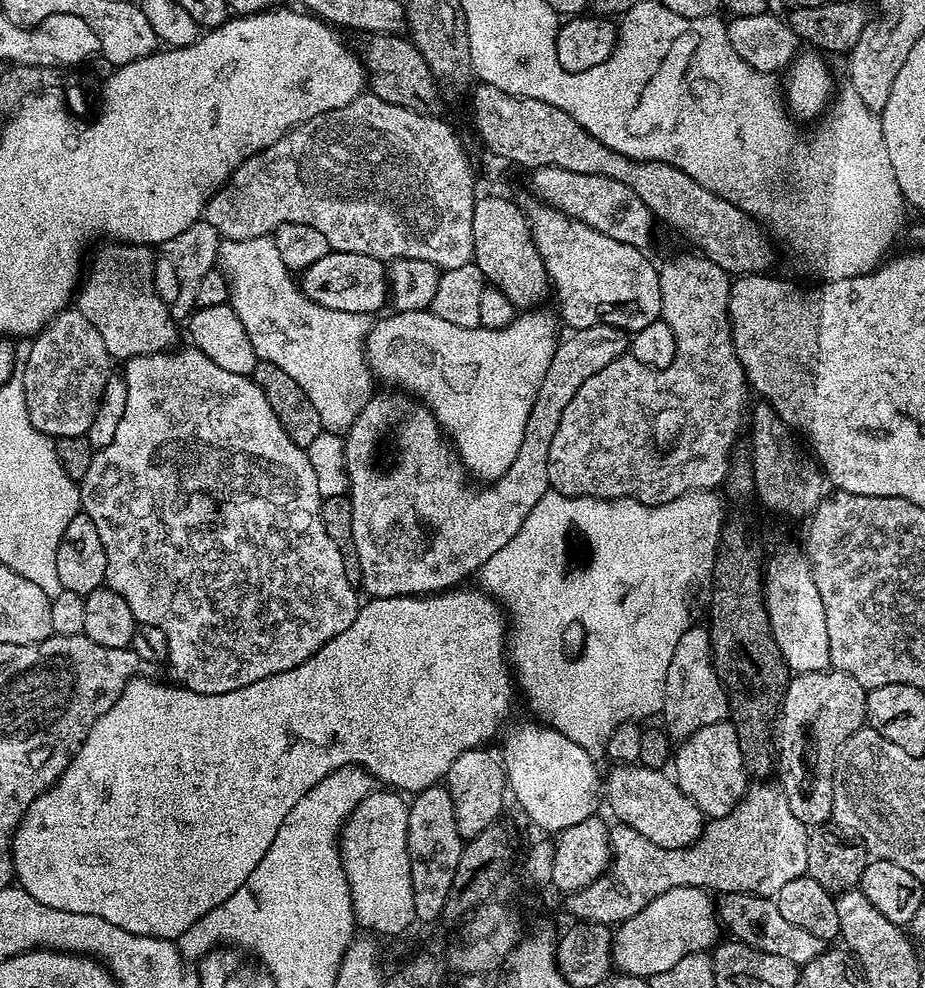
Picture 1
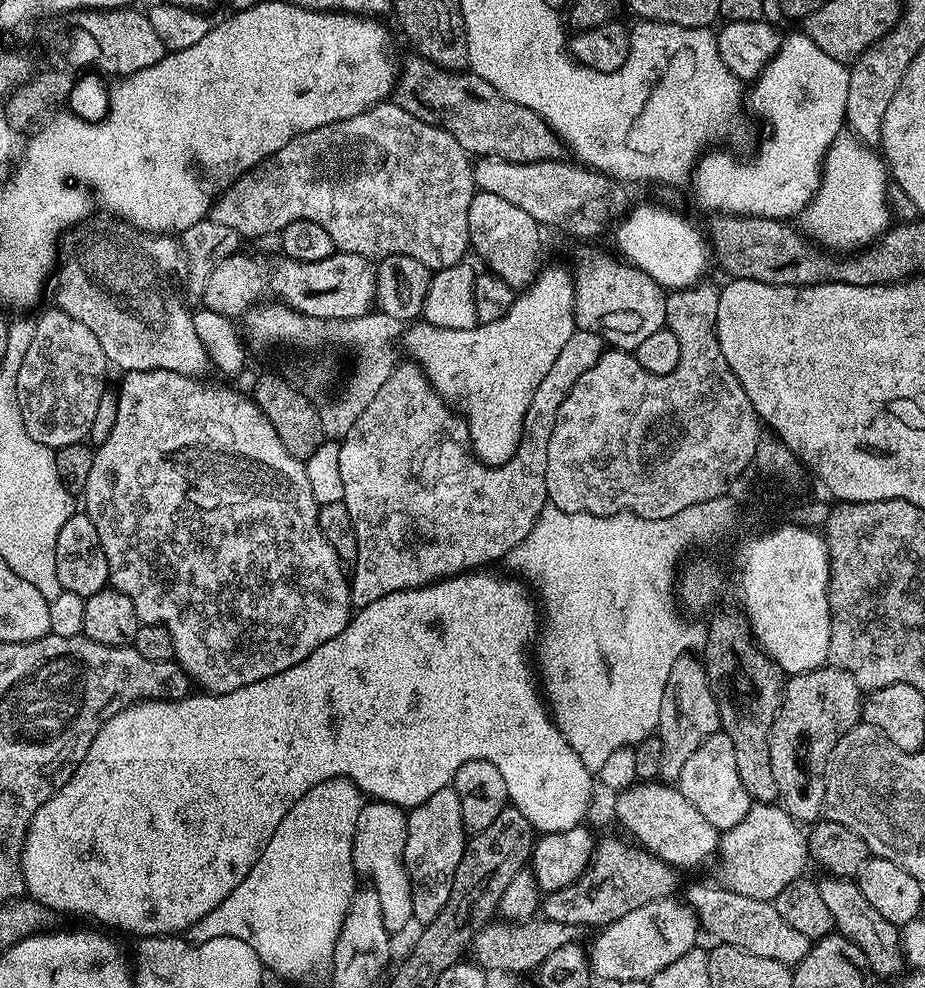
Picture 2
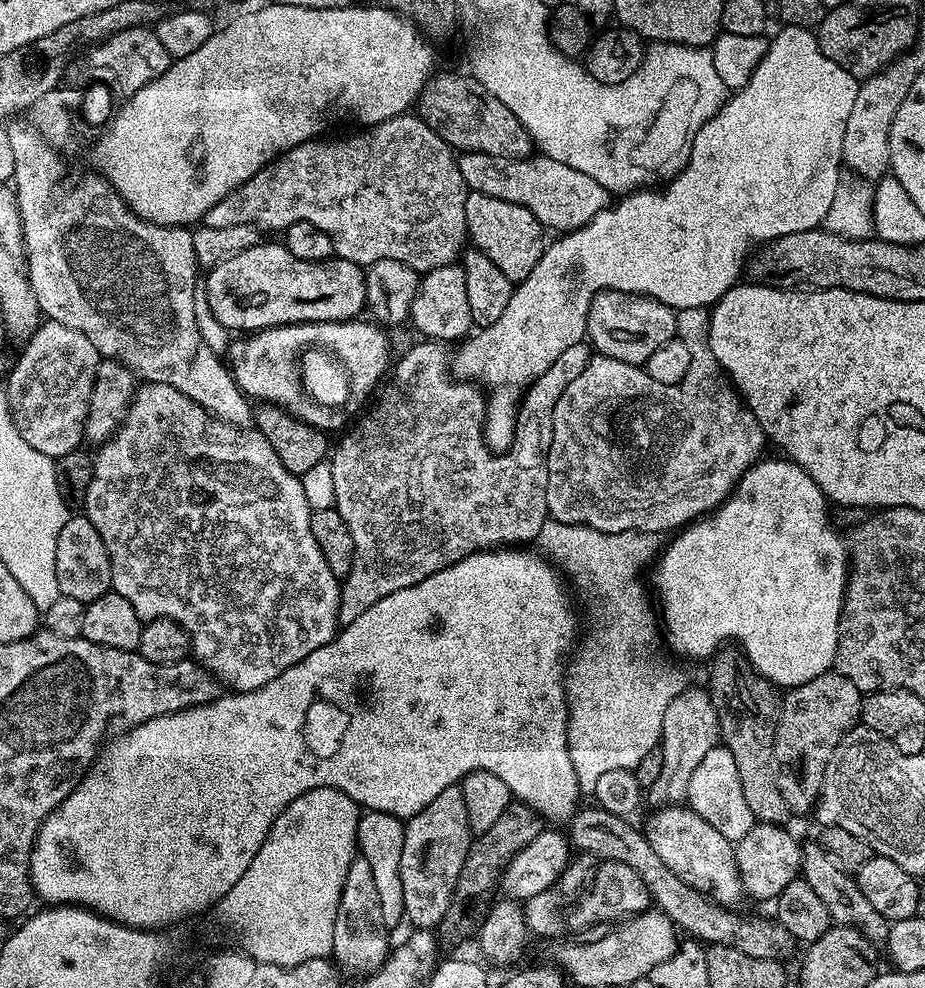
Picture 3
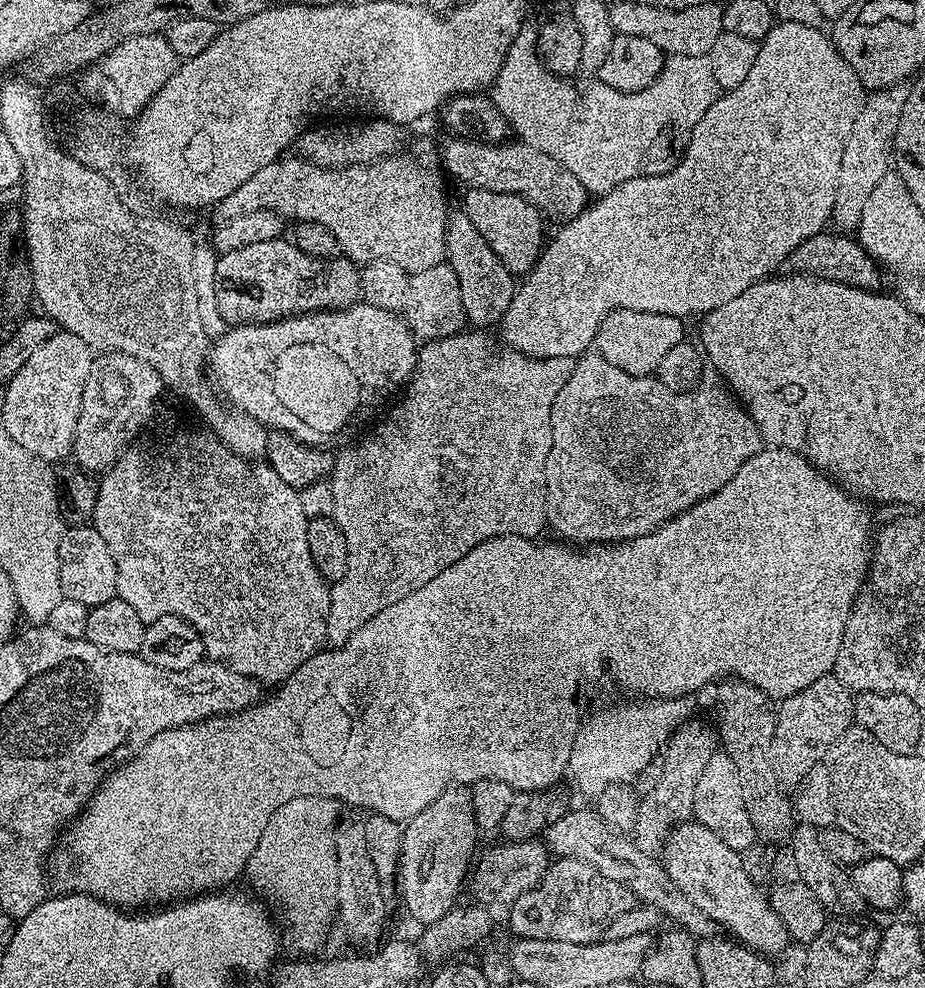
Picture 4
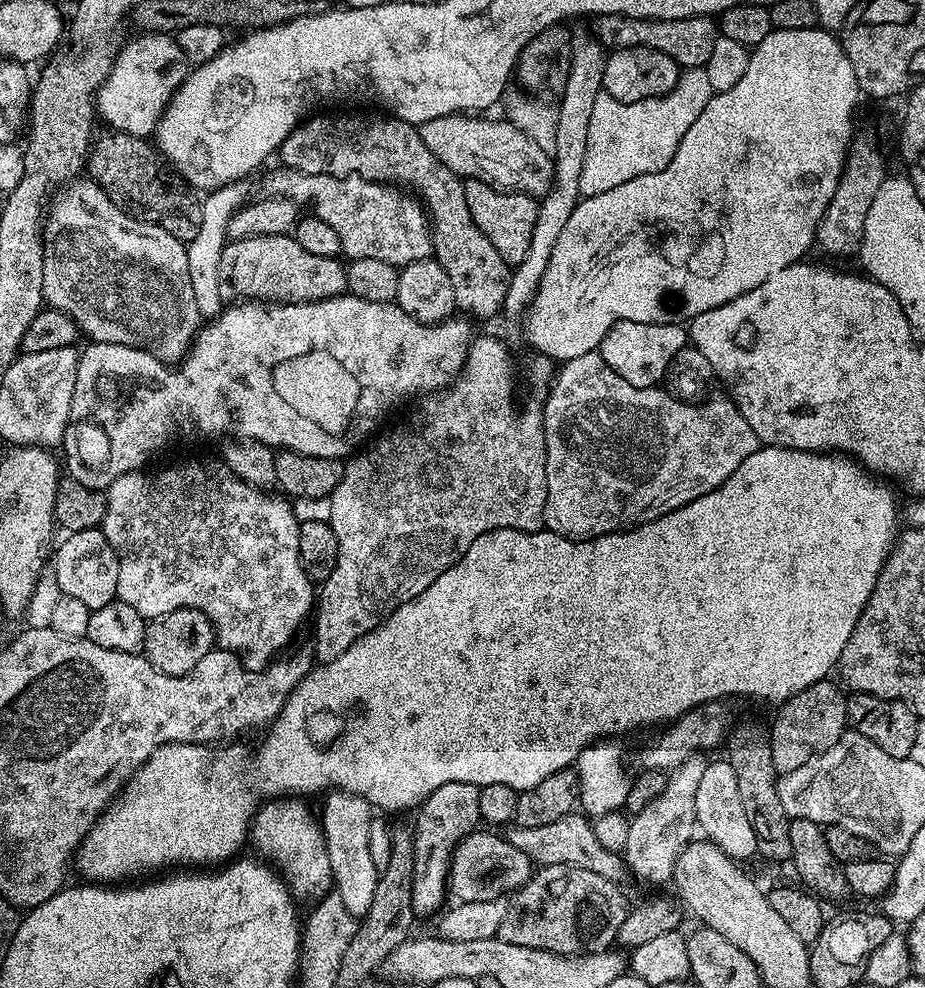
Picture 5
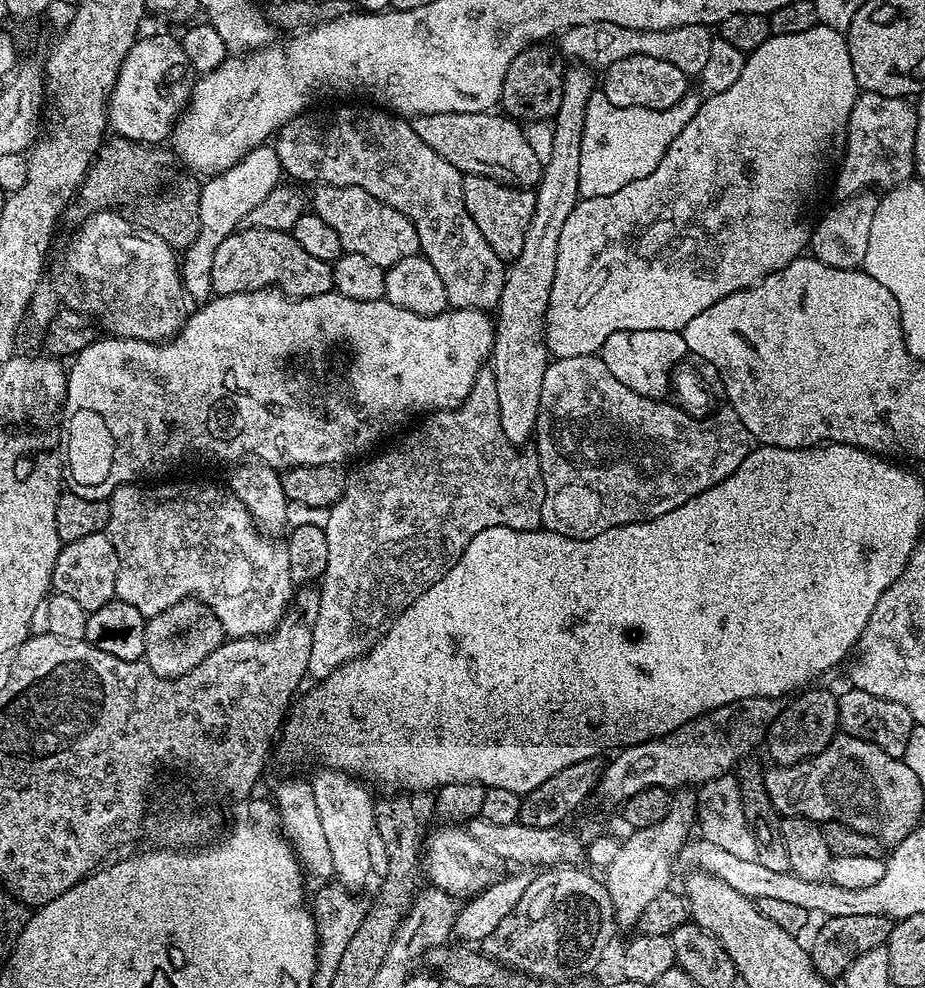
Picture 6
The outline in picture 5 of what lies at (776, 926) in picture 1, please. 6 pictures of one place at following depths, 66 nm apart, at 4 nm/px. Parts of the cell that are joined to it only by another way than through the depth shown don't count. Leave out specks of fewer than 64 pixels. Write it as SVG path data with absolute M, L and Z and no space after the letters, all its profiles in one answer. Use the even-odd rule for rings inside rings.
M573 810L549 825L536 827L511 827L506 839L516 848L526 853L528 858L537 865L569 864L586 870L594 870L594 874L602 874L608 880L619 881L620 875L626 872L626 864L620 852L611 852L602 843L593 828L589 817Z

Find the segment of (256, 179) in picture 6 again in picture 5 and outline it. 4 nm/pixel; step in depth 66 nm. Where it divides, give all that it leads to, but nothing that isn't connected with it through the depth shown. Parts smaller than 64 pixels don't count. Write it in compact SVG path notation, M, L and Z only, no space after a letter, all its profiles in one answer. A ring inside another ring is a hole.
M237 182L209 191L202 200L202 226L199 227L198 234L186 244L190 282L194 286L194 302L198 302L198 310L204 318L217 317L226 307L222 294L218 294L218 262L222 262L222 250L228 240L230 218L236 209L245 203L244 186L243 183Z

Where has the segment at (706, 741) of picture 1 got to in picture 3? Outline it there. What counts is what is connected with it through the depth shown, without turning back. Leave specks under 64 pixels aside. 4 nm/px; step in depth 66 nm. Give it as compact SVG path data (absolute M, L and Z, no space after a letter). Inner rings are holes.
M723 746L709 750L702 762L690 774L690 786L688 787L687 807L693 808L722 838L730 841L738 841L750 834L754 817L746 798L742 794L742 778L738 778L738 766L734 766L734 754Z

